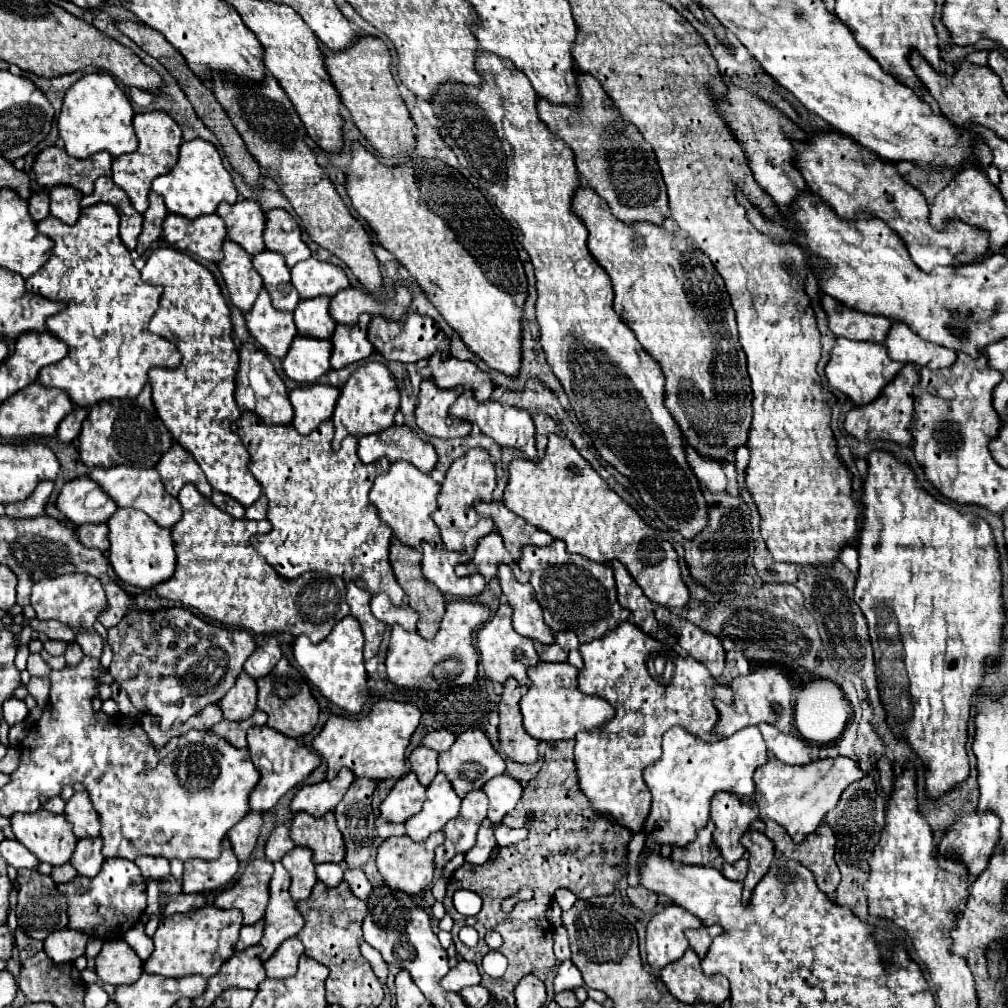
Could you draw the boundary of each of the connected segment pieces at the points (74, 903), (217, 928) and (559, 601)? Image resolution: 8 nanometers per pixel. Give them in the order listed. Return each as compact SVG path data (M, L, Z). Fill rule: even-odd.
M106 859L102 871L92 877L78 877L76 881L68 881L58 885L58 891L68 899L68 917L70 929L78 929L82 933L100 937L100 939L120 939L132 925L138 923L142 911L146 909L146 881L136 867L134 861L122 859ZM78 881L88 881L88 891L80 887Z
M214 905L192 909L188 915L176 913L164 917L154 933L154 953L144 963L144 971L176 979L186 975L212 977L234 955L240 927L242 913L238 913L238 909L218 909Z
M554 541L546 547L526 545L518 565L522 571L532 573L530 585L534 587L536 599L544 609L544 621L556 633L574 631L580 643L588 643L602 637L606 631L616 629L630 617L630 613L618 605L612 569L582 555L570 555L562 541Z

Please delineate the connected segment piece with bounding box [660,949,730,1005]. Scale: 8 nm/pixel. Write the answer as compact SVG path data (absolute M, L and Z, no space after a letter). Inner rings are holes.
M686 949L684 957L666 965L660 973L668 991L682 1003L714 1003L722 1005L730 997L730 985L722 975L704 975L700 957L694 949Z

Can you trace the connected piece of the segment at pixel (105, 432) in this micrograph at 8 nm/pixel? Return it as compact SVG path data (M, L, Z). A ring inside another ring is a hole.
M146 385L136 399L114 399L104 401L102 405L94 405L78 437L80 459L90 469L94 467L108 469L122 463L128 467L142 467L142 469L156 467L156 463L170 447L172 447L170 431L164 427L162 419L154 409L150 385Z

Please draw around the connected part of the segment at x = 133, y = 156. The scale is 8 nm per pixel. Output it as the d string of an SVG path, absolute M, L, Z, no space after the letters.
M162 111L138 113L134 117L134 131L136 131L136 137L138 137L140 145L134 153L120 155L112 161L112 181L128 193L134 209L144 213L148 209L148 193L150 193L152 179L170 173L172 165L178 161L182 131L174 123L174 119L168 113L162 113Z

